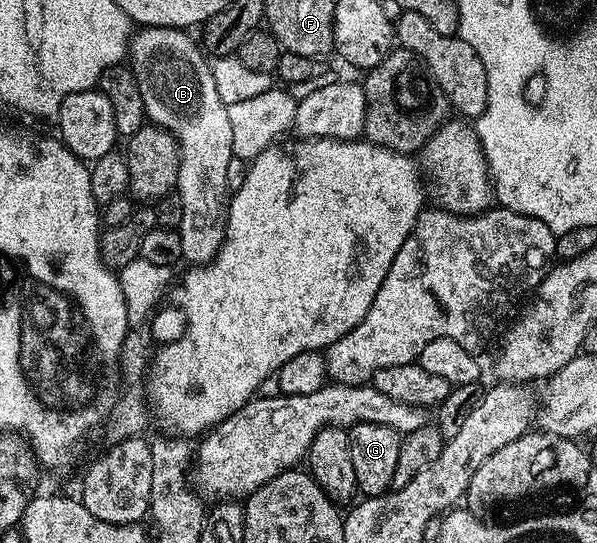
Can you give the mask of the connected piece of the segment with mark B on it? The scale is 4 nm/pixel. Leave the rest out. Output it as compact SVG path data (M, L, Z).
M140 27L129 42L126 59L134 77L138 77L138 90L142 93L145 116L155 126L165 127L180 146L176 191L184 210L178 228L182 256L185 260L189 259L189 264L203 265L212 262L224 243L230 202L230 192L226 185L226 165L230 165L234 156L231 149L230 119L227 117L229 104L224 103L218 95L213 64L206 58L201 44L197 40L195 43L188 35L191 34L187 30L178 27Z

